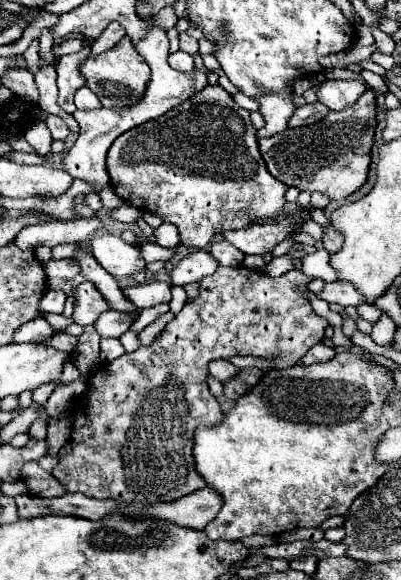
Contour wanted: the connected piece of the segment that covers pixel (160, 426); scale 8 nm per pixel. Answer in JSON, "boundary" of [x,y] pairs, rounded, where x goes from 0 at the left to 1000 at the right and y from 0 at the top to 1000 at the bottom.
{"boundary":[[[546,459],[526,476],[511,476],[511,483],[496,483],[496,510],[476,521],[466,521],[456,528],[456,534],[411,562],[411,569],[387,583],[387,590],[377,597],[352,597],[342,600],[337,607],[327,610],[307,610],[302,617],[272,624],[272,628],[252,628],[242,634],[242,641],[232,648],[222,648],[217,655],[217,672],[192,686],[192,700],[197,703],[182,703],[177,714],[182,714],[182,745],[177,745],[177,755],[172,762],[152,772],[152,797],[137,803],[137,810],[127,814],[142,828],[152,828],[167,841],[167,848],[202,848],[212,855],[227,855],[227,859],[287,859],[287,862],[317,862],[317,866],[426,866],[426,862],[441,862],[451,855],[466,855],[486,845],[501,845],[511,841],[511,828],[491,817],[486,810],[486,800],[481,800],[481,745],[491,734],[501,731],[541,731],[541,724],[551,721],[551,700],[541,697],[536,683],[511,672],[516,666],[516,628],[526,621],[546,621],[546,617],[566,617],[566,614],[581,614],[581,610],[616,610],[616,614],[631,614],[631,617],[656,617],[656,621],[671,621],[681,628],[681,634],[721,634],[721,631],[736,631],[751,624],[751,614],[761,614],[761,607],[786,597],[791,590],[800,590],[800,583],[810,579],[810,566],[820,562],[820,555],[800,545],[791,545],[776,531],[776,524],[766,524],[761,517],[761,503],[766,503],[766,490],[776,486],[781,479],[776,476],[761,476],[751,466],[731,462],[721,469],[711,469],[706,476],[671,476],[661,469],[646,469],[646,466],[621,466],[611,459],[586,459],[586,462],[561,462],[561,459]]]}

